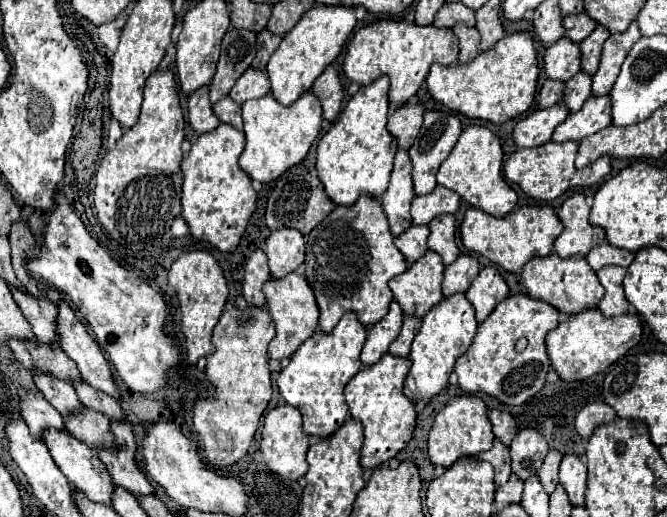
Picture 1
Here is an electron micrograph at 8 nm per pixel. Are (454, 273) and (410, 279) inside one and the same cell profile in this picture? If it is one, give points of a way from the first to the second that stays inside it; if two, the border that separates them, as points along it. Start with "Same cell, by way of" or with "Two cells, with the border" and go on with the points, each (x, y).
Two cells, with the border (444, 297), (442, 293), (442, 283), (444, 280), (444, 271), (446, 267)

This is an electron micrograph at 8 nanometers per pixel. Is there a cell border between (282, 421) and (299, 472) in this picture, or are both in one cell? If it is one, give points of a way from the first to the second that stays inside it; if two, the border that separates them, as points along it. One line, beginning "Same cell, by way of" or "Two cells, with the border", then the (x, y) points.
Same cell, by way of (292, 438), (287, 450)

